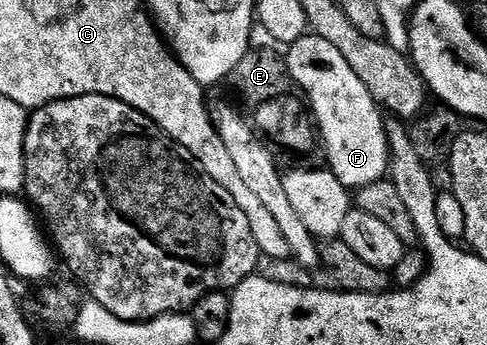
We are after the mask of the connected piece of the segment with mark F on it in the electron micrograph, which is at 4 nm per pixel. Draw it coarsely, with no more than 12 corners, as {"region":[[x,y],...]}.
{"region":[[326,39],[286,56],[326,165],[350,191],[389,172],[386,119]]}

